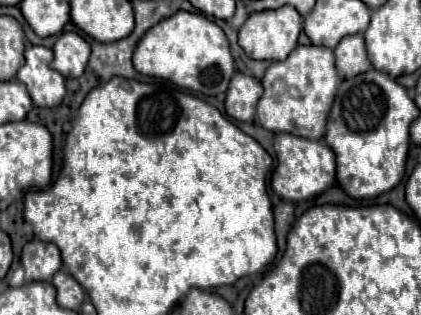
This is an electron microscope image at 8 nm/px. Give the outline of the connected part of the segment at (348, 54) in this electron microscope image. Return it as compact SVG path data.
M362 34L346 36L334 48L334 56L336 56L336 70L338 70L338 76L342 76L342 80L354 78L372 68L372 62L366 56Z

